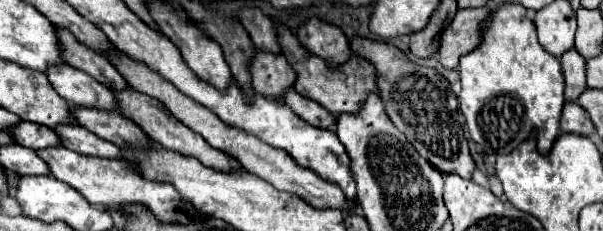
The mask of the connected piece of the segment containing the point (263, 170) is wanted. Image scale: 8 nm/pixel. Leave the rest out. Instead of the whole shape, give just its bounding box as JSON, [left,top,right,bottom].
[109,53,355,213]

